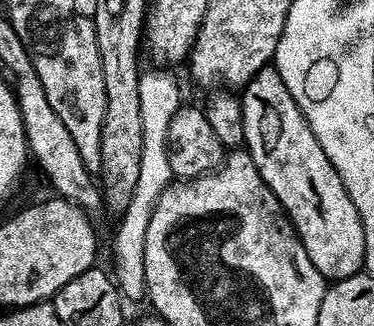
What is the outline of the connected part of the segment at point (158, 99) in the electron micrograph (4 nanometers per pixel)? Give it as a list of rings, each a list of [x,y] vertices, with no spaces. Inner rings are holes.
[[[155,68],[159,70],[144,71],[138,82],[138,92],[140,93],[141,105],[141,124],[142,124],[142,156],[140,177],[137,179],[137,187],[134,188],[133,199],[129,202],[129,208],[121,215],[117,232],[115,234],[115,242],[113,250],[115,252],[115,270],[113,274],[116,279],[116,285],[120,289],[120,293],[128,300],[140,300],[146,295],[146,286],[144,284],[144,246],[145,234],[148,231],[149,220],[152,218],[152,209],[155,207],[157,199],[160,198],[161,192],[169,186],[174,179],[174,174],[169,165],[168,156],[168,132],[169,121],[173,118],[176,111],[179,110],[181,99],[179,99],[179,88],[174,78],[166,69]]]

